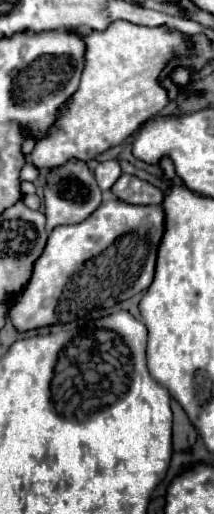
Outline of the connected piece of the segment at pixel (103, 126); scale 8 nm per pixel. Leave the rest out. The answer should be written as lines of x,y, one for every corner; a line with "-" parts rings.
113,21
105,31
79,31
77,35
85,43
85,65
81,73
79,89
59,107
57,119
47,131
47,135
39,141
35,141
35,149
29,155
29,161
37,169
53,169
63,165
67,159
83,159
91,161
105,153
111,147
117,147
123,143
133,131
139,129
141,123
163,111
163,107
169,103
167,89
161,87
159,75
161,71
173,61
181,57
193,57
193,43
185,39
185,35
177,29
167,29
163,25
159,27
147,27
147,25
135,25
129,21

